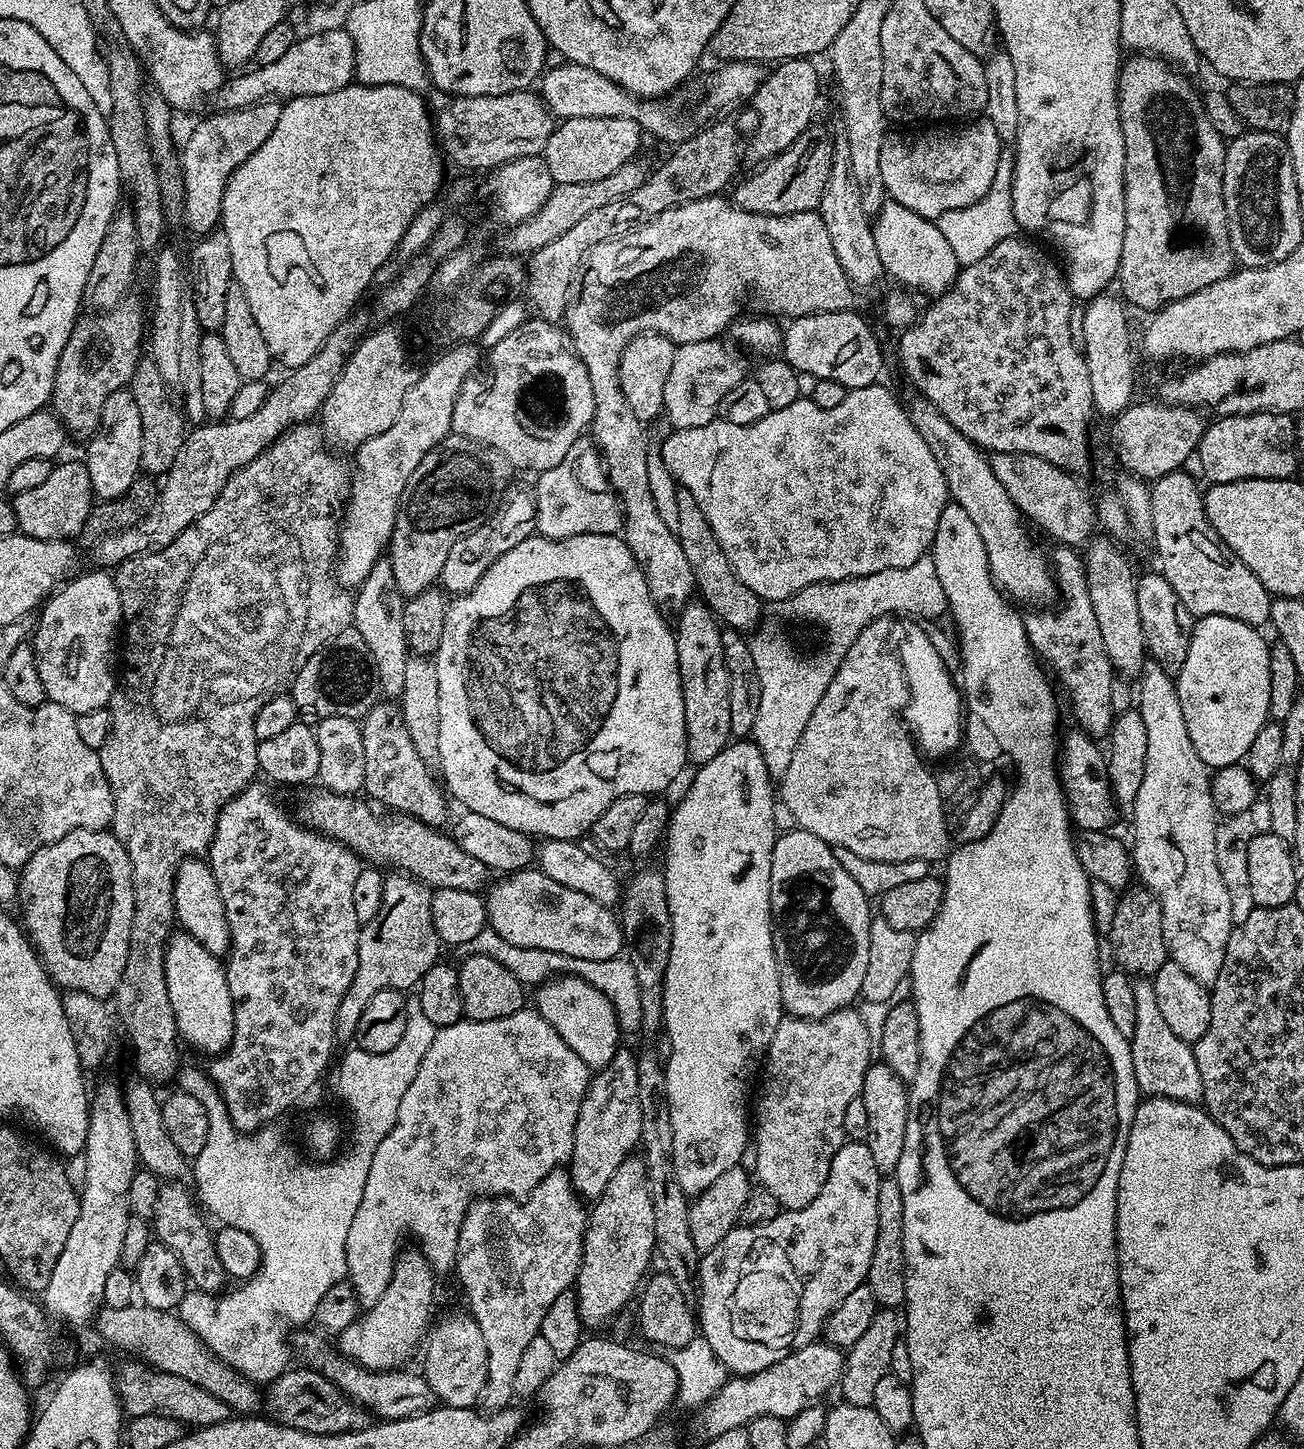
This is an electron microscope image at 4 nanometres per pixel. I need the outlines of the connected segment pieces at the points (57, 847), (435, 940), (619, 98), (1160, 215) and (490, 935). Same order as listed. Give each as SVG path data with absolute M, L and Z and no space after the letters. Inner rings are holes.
M76 828L70 834L66 834L66 838L58 838L58 842L38 849L18 872L19 908L21 914L28 919L28 924L26 923L26 935L28 939L32 941L40 959L43 960L44 969L47 970L48 975L52 977L53 981L61 989L99 996L101 998L111 997L115 993L118 982L122 982L122 970L126 970L126 954L130 950L130 922L134 922L134 890L132 889L130 858L126 854L122 842L118 842L118 838L111 830Z
M396 870L384 877L382 906L378 914L370 918L360 930L358 938L358 970L354 970L354 982L342 998L336 1015L336 1039L351 1041L356 1034L358 1018L366 1010L370 998L378 990L415 989L420 979L441 959L442 945L438 930L434 930L434 917L430 914L433 889L412 876Z
M560 62L557 68L549 67L538 84L538 92L544 105L560 120L570 118L630 118L640 125L645 133L660 140L679 142L690 135L688 116L684 112L672 112L671 99L641 98L632 96L625 88L610 82L606 74L590 70L590 66L578 66Z
M1132 54L1129 57L1129 60L1127 57L1120 66L1120 105L1118 106L1122 138L1126 150L1126 158L1124 159L1126 230L1122 238L1122 258L1120 259L1118 285L1120 284L1121 290L1124 291L1122 293L1123 299L1131 307L1133 304L1136 308L1159 310L1165 304L1174 302L1178 298L1186 298L1206 286L1214 286L1214 282L1225 280L1234 271L1232 243L1228 233L1228 219L1226 218L1226 206L1224 205L1224 153L1226 142L1220 137L1218 130L1214 130L1214 126L1210 126L1210 118L1206 118L1201 93L1199 91L1196 93L1196 88L1188 81L1191 79L1187 75L1181 74L1169 61L1162 60L1159 56Z
M491 926L484 928L482 934L478 934L478 938L470 941L466 948L473 956L485 956L494 958L494 962L502 962L502 966L506 966L506 970L510 970L510 974L514 974L514 978L518 978L518 982L525 986L539 986L553 974L582 978L590 986L594 986L594 990L602 990L602 994L606 994L606 998L610 998L610 1006L614 1006L614 1014L621 1026L628 1027L629 1024L633 1030L639 1029L638 978L634 974L634 966L627 958L614 954L608 960L591 960L590 958L566 956L562 952L552 951L548 946L544 946L544 948L514 946L514 942L506 942L506 938L499 936Z

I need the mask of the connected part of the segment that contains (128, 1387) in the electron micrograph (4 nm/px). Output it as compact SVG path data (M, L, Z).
M128 1362L124 1368L124 1384L122 1380L122 1408L129 1417L142 1414L162 1414L180 1421L193 1429L214 1426L218 1422L229 1419L230 1409L222 1398L214 1398L210 1390L202 1390L194 1382L169 1372L161 1372L143 1362Z

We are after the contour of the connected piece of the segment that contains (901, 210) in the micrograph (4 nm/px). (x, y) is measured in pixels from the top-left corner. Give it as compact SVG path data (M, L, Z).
M885 199L880 213L872 220L872 233L885 273L905 284L900 285L905 289L913 288L916 292L925 292L928 298L935 298L956 281L956 274L961 271L962 265L954 258L954 250L950 250L950 242L946 242L936 221L926 219L896 200Z

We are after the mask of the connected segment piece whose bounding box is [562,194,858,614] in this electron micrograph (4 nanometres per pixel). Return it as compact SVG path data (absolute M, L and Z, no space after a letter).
M717 194L679 204L625 236L598 242L598 246L589 250L592 256L584 255L588 260L588 272L580 277L580 304L569 304L562 317L570 348L589 372L594 394L590 439L606 469L607 483L620 497L624 509L622 538L644 571L650 598L665 614L678 614L693 599L696 592L694 570L690 570L690 562L674 529L662 522L654 507L648 473L650 449L644 433L646 424L630 410L620 385L622 350L643 332L660 332L677 346L715 340L722 334L720 332L725 333L737 323L744 304L753 304L757 313L772 318L795 318L819 312L849 311L858 296L857 289L846 278L846 270L842 270L842 262L838 262L838 254L834 254L826 222L822 222L819 211L767 216L742 210L731 199L724 198Z

